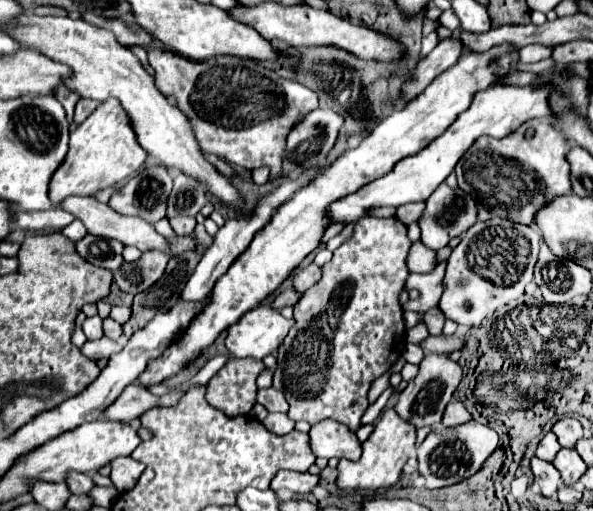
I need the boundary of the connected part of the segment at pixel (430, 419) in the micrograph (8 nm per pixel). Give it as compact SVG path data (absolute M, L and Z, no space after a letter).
M438 353L424 355L424 359L420 361L418 367L420 367L418 375L408 381L408 385L400 393L394 409L398 411L398 415L402 415L402 419L414 423L418 429L426 427L426 425L434 427L440 423L442 411L446 409L448 401L452 399L452 393L456 391L460 379L462 379L462 367L456 361L452 361L448 355L438 355Z

